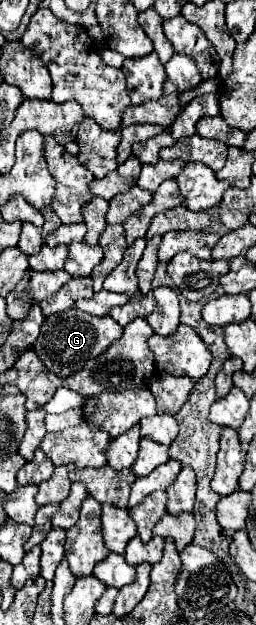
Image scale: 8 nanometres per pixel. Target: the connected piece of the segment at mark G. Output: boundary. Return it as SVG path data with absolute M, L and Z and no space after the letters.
M73 307L61 313L49 315L45 319L41 327L41 335L37 337L37 343L33 345L33 349L49 371L53 371L57 377L69 377L71 373L79 371L89 359L95 359L101 353L105 353L121 337L121 333L123 333L123 327L117 321L113 321L109 315L95 317Z

